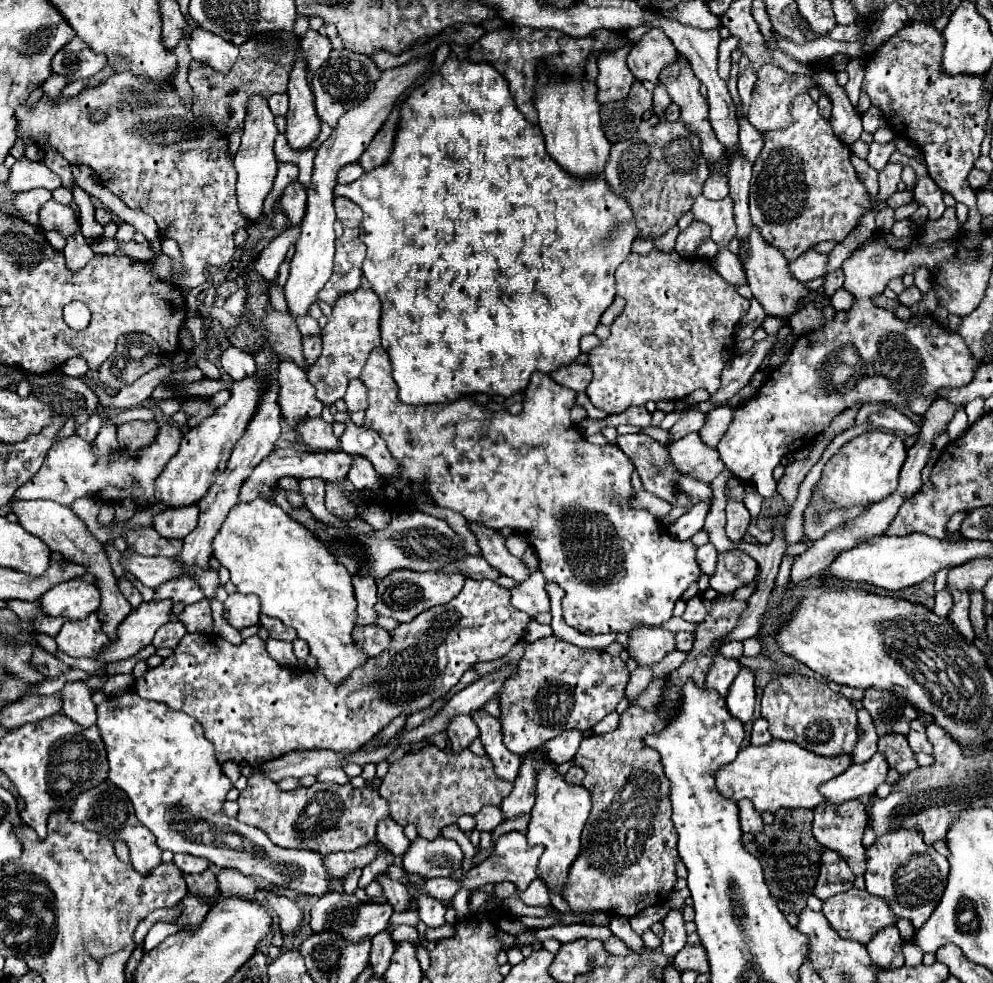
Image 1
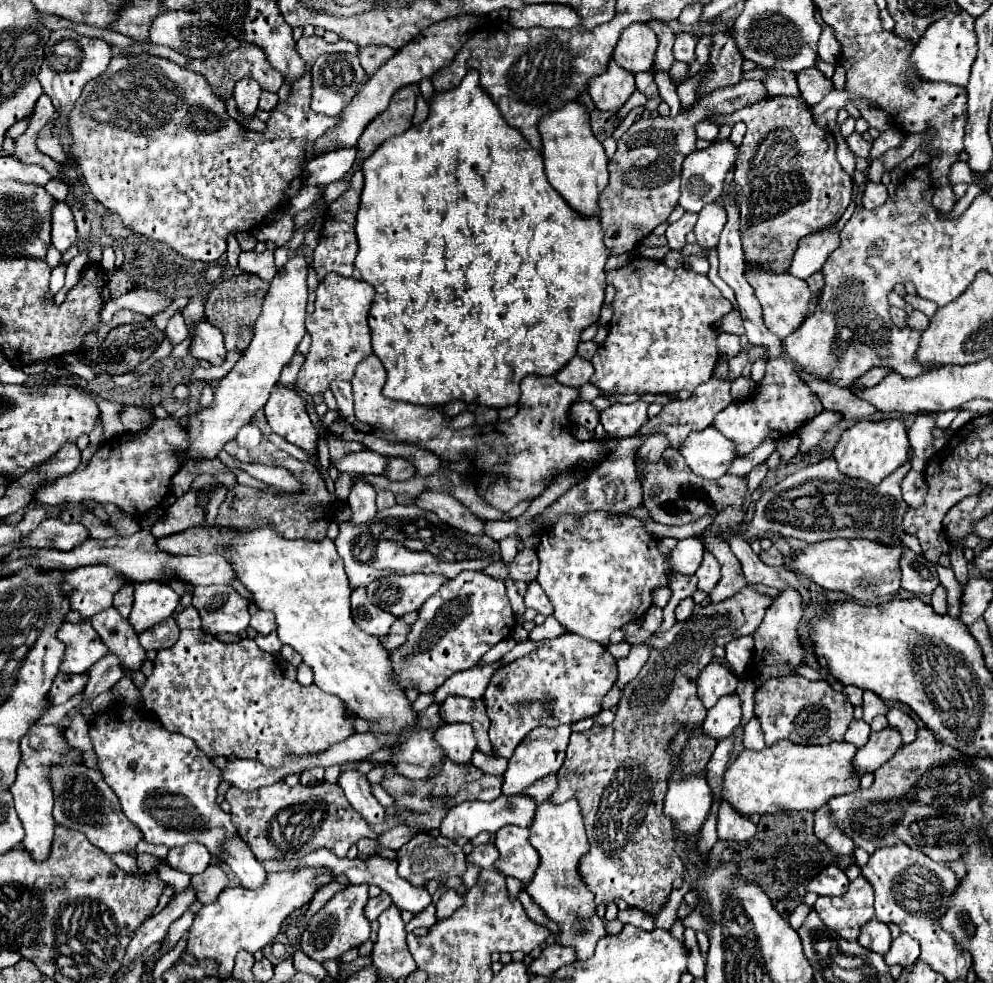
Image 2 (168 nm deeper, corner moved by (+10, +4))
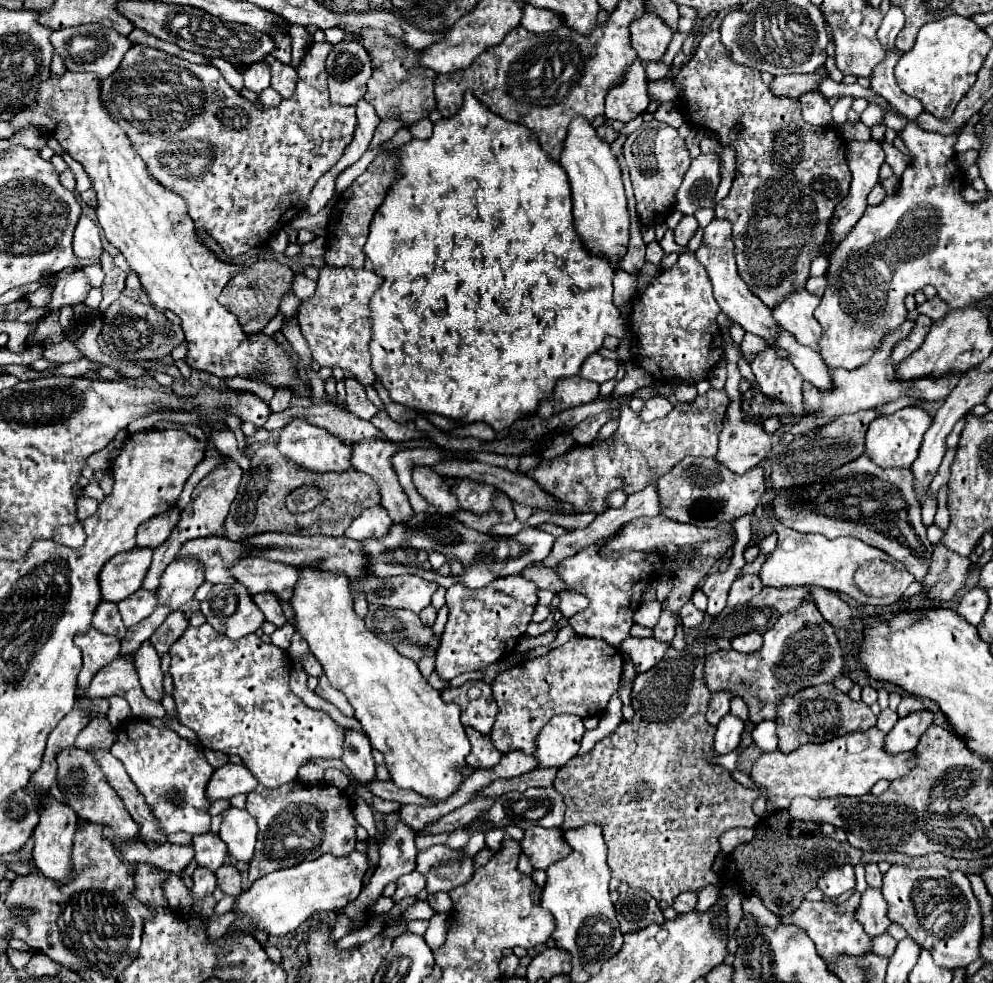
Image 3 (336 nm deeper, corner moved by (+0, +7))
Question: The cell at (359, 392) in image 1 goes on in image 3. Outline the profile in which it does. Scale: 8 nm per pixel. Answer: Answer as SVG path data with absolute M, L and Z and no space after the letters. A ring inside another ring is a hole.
M345 379L345 389L347 389L347 409L351 413L355 413L361 419L371 419L377 413L375 405L369 401L365 393L365 387L357 379Z

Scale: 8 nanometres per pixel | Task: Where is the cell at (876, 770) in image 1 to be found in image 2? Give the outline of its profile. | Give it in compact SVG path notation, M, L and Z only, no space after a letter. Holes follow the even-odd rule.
M893 726L871 732L869 742L855 754L855 768L861 772L875 772L901 748L901 744L901 734Z

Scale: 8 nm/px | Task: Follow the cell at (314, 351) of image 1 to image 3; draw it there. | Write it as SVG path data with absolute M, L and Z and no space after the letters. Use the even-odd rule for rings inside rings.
M277 387L273 399L269 401L271 411L283 411L283 409L287 409L289 403L291 403L291 397L293 397L293 391L289 387Z

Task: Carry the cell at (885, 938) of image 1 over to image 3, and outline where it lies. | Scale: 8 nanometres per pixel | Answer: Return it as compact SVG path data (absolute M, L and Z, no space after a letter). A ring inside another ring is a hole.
M871 887L861 895L861 905L855 911L855 917L863 925L867 935L873 935L873 937L887 933L887 929L891 925L891 921L887 917L887 903L885 903L881 891L871 889Z

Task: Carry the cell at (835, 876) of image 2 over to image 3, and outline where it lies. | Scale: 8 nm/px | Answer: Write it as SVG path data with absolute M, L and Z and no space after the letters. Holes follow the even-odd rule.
M843 865L839 869L831 869L819 879L817 887L827 897L839 897L845 891L853 891L855 889L855 871L853 871L851 865Z

